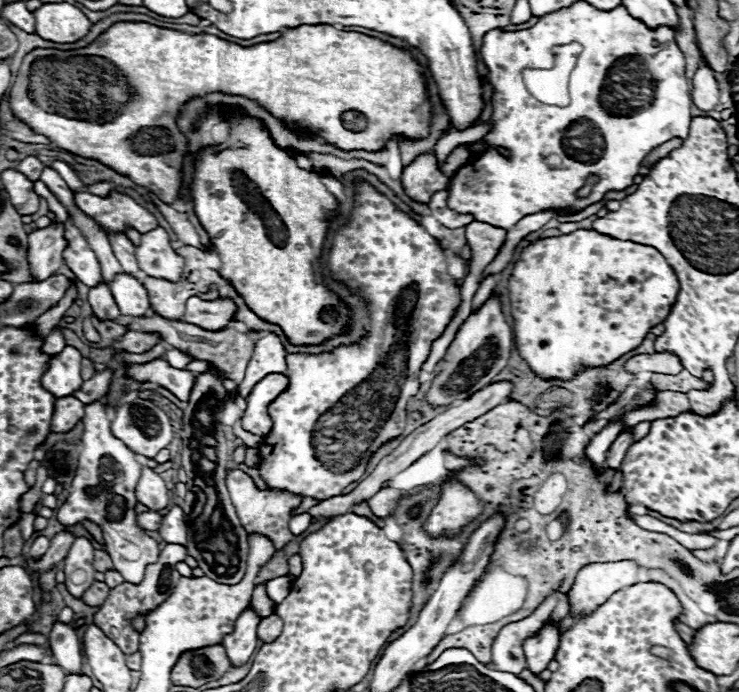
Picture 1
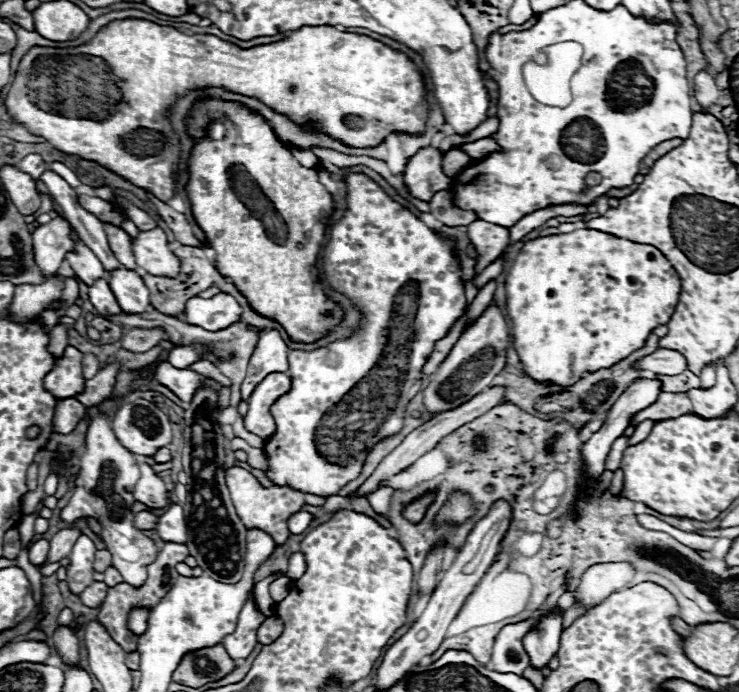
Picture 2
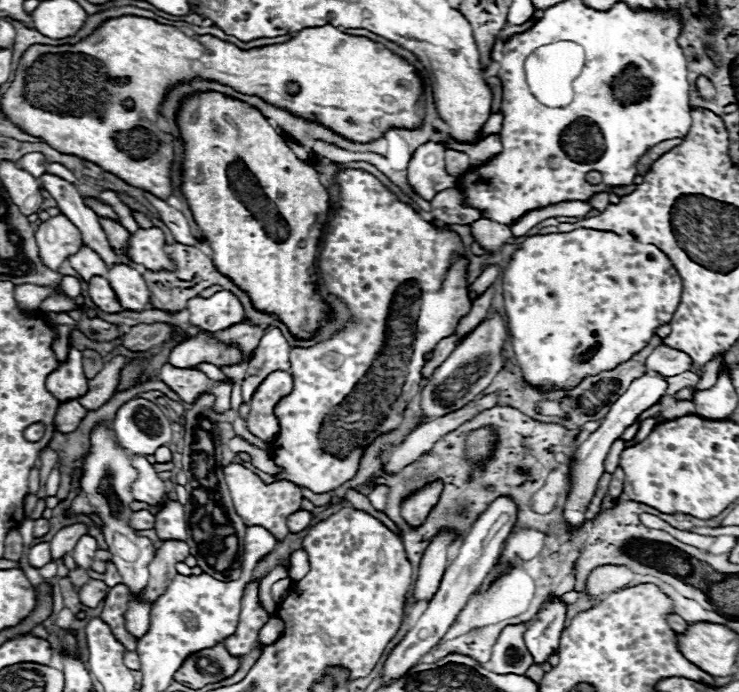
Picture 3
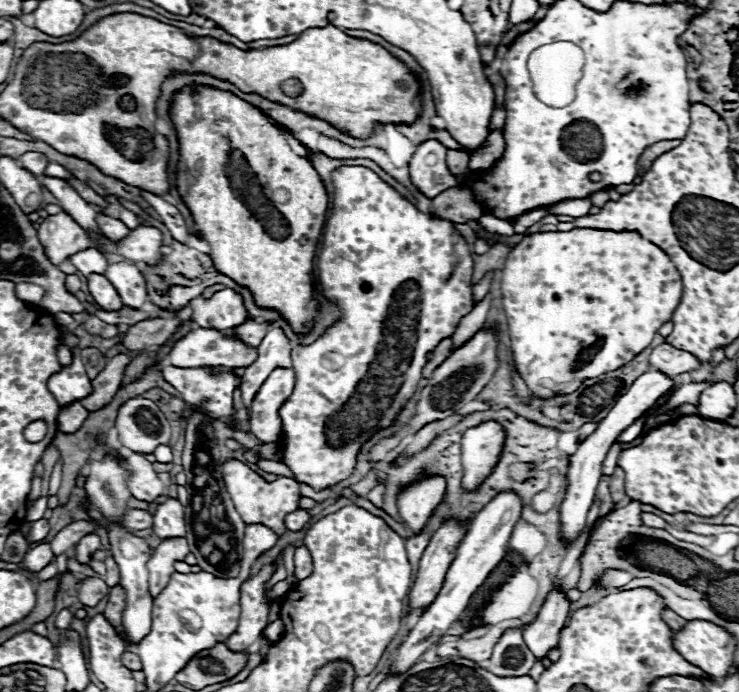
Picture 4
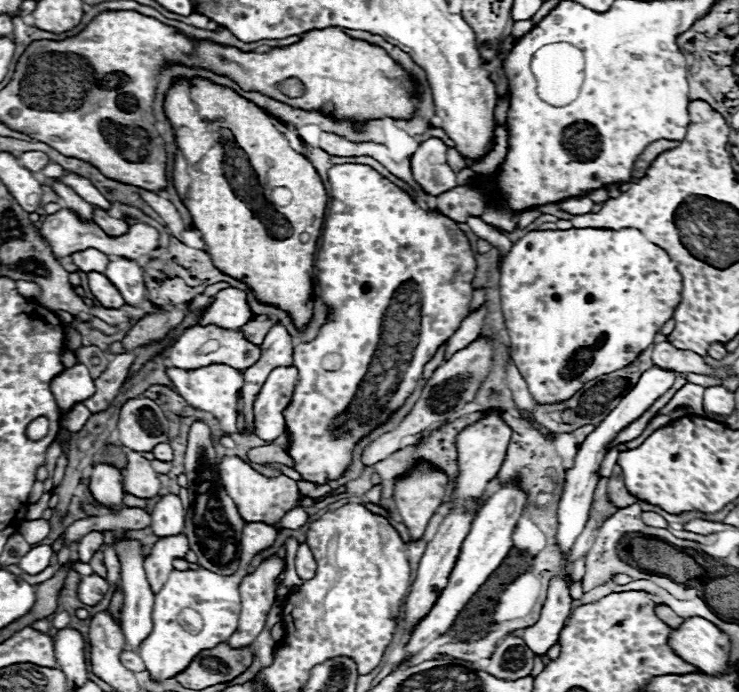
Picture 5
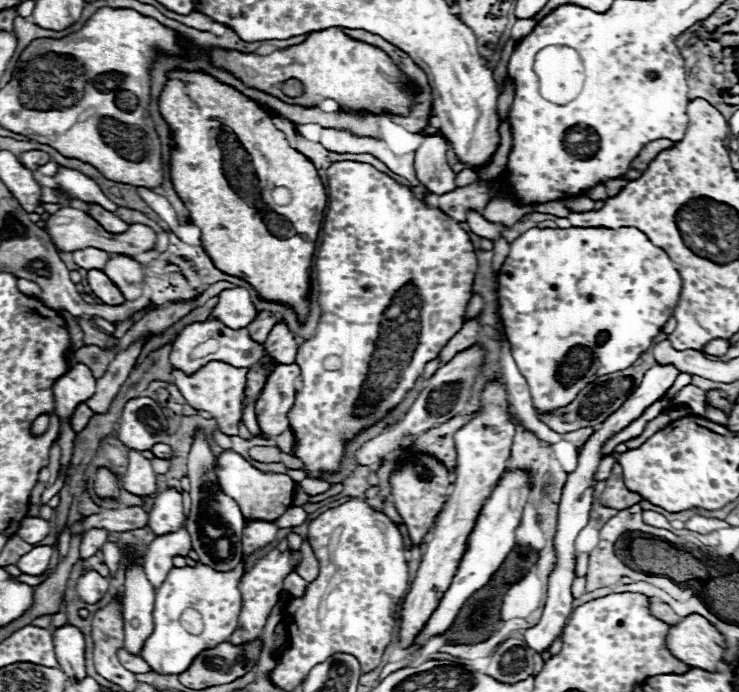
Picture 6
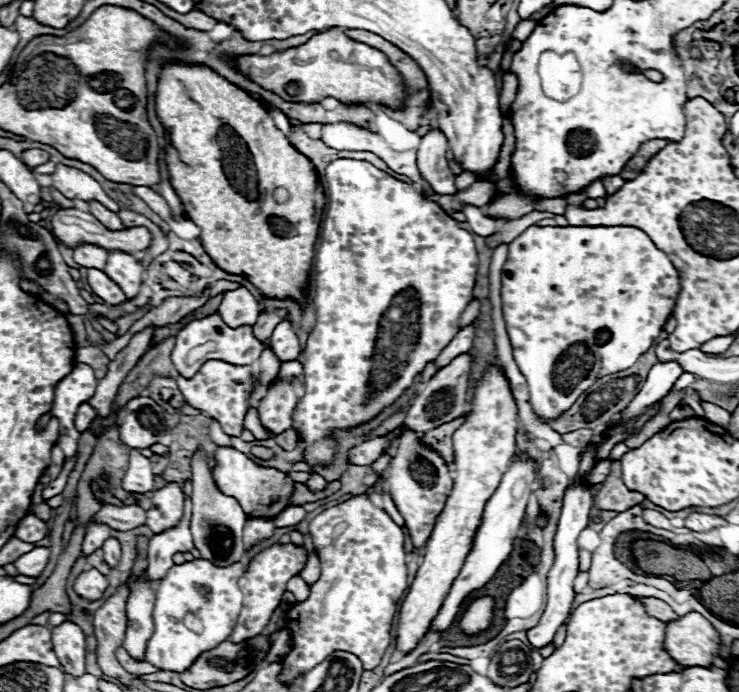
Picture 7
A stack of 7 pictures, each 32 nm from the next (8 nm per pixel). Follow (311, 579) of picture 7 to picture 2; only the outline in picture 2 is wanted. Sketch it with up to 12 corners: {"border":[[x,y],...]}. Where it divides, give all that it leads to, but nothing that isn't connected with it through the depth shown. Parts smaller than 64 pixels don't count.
{"border":[[304,554],[290,556],[286,576],[298,580],[306,570]]}

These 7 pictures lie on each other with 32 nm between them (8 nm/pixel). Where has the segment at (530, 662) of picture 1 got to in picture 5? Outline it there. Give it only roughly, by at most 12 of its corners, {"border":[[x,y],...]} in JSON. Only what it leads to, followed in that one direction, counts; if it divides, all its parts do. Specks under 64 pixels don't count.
{"border":[[554,576],[526,646],[544,656],[570,616],[568,584]]}

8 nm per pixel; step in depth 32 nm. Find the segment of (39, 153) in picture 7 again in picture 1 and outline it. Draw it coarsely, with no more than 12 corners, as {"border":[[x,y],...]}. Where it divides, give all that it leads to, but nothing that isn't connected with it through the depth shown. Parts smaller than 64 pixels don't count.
{"border":[[28,156],[16,168],[36,182],[44,164],[36,156]]}

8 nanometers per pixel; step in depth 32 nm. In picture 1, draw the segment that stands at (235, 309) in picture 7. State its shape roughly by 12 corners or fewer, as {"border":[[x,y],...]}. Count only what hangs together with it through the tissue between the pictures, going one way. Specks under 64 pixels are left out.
{"border":[[186,300],[184,322],[204,330],[224,328],[232,300]]}

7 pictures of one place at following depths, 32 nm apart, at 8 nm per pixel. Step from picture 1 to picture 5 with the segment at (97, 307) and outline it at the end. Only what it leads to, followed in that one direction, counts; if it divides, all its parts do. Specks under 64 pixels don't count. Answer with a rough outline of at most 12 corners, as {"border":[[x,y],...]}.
{"border":[[90,272],[88,286],[104,308],[124,306],[104,274]]}

